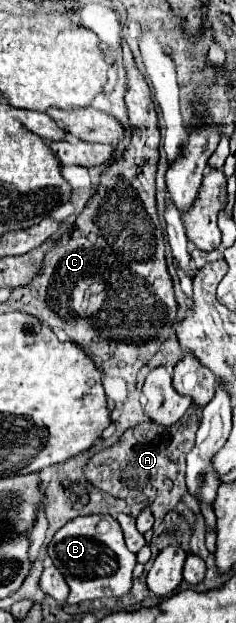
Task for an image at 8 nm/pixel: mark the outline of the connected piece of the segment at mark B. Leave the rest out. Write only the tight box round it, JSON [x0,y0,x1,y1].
[47,515,137,605]

